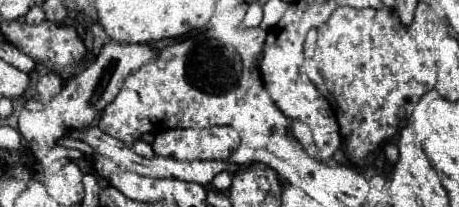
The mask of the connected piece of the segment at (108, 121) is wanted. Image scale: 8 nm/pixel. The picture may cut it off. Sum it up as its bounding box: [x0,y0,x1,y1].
[98,27,310,163]

